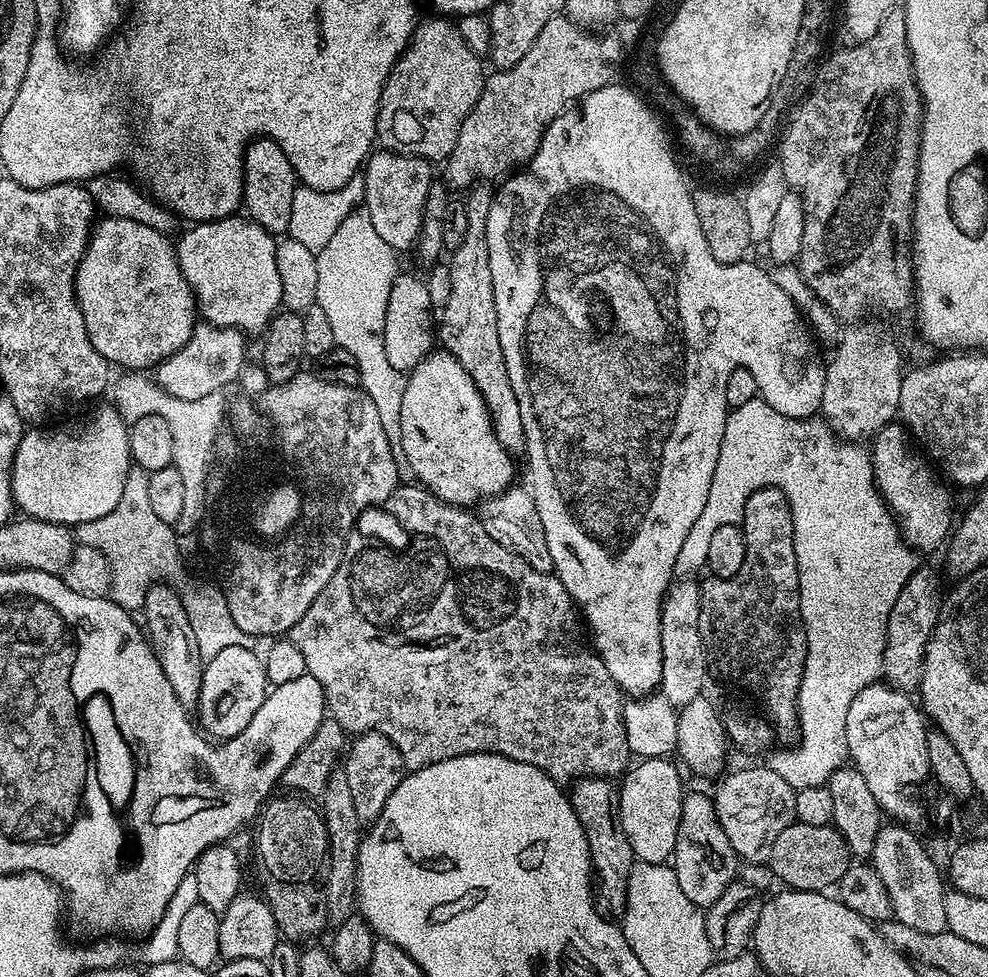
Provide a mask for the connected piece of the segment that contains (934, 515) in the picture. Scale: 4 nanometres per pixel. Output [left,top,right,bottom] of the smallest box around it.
[870,422,952,552]

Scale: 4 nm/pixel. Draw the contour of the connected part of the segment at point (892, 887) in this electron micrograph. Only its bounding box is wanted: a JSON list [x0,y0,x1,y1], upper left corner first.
[870,822,948,934]

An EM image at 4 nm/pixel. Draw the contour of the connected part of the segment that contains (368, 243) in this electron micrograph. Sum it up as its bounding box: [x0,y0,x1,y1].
[316,206,406,447]

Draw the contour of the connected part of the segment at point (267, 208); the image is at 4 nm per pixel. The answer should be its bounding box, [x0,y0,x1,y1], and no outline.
[242,138,297,233]

